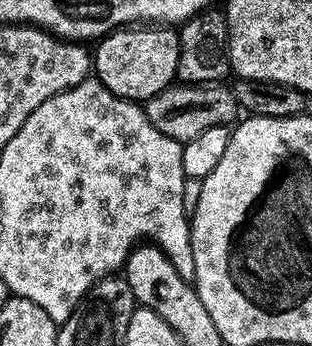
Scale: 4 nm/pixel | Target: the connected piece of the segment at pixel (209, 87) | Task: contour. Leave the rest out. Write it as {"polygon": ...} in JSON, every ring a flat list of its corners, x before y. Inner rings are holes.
{"polygon":[[216,81,174,83,168,89,159,91,159,95,144,102,143,108,147,119,151,119,151,123,155,123,155,127,159,127,163,135,182,143,195,139,195,135,200,135,210,127,232,126,238,120,237,113,239,114,232,88]]}

